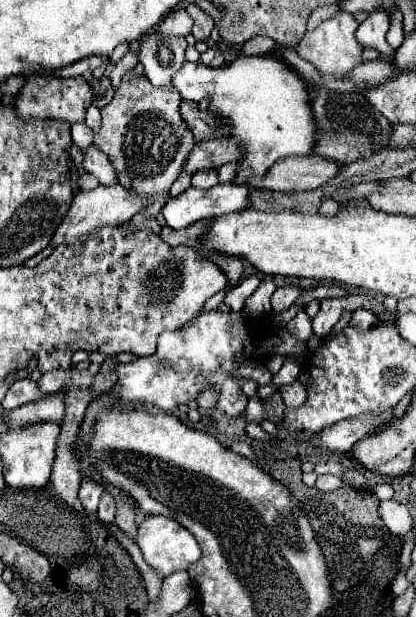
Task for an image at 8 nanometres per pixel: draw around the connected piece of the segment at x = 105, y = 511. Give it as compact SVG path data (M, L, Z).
M104 492L102 494L102 498L100 498L100 508L98 508L98 520L100 522L104 522L104 524L114 524L114 516L116 516L116 502L114 502L114 498L108 494L108 492Z

